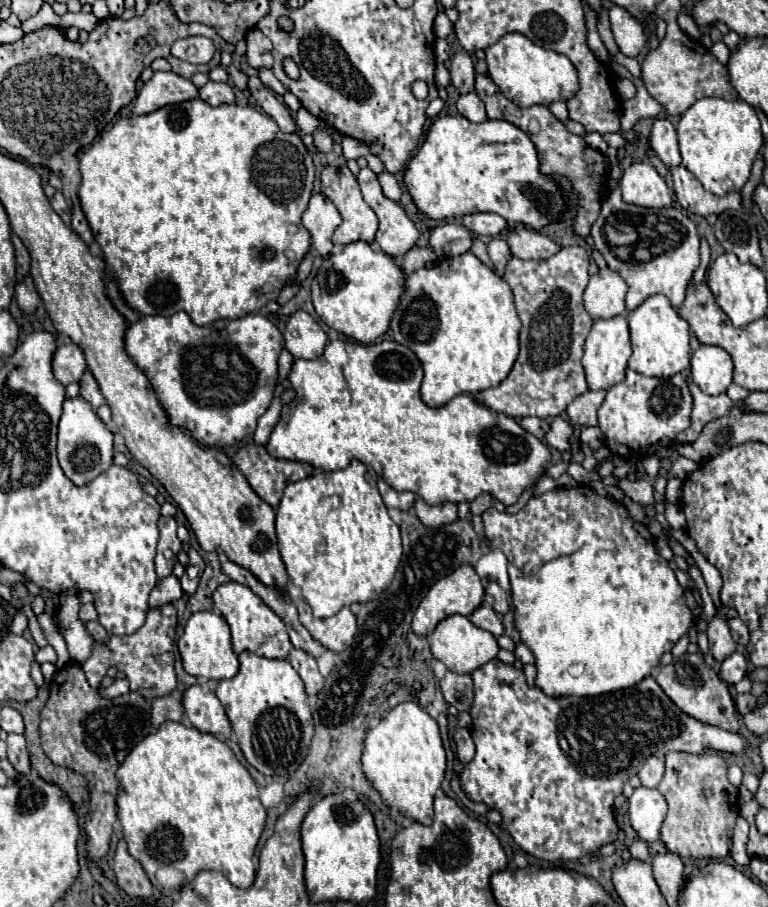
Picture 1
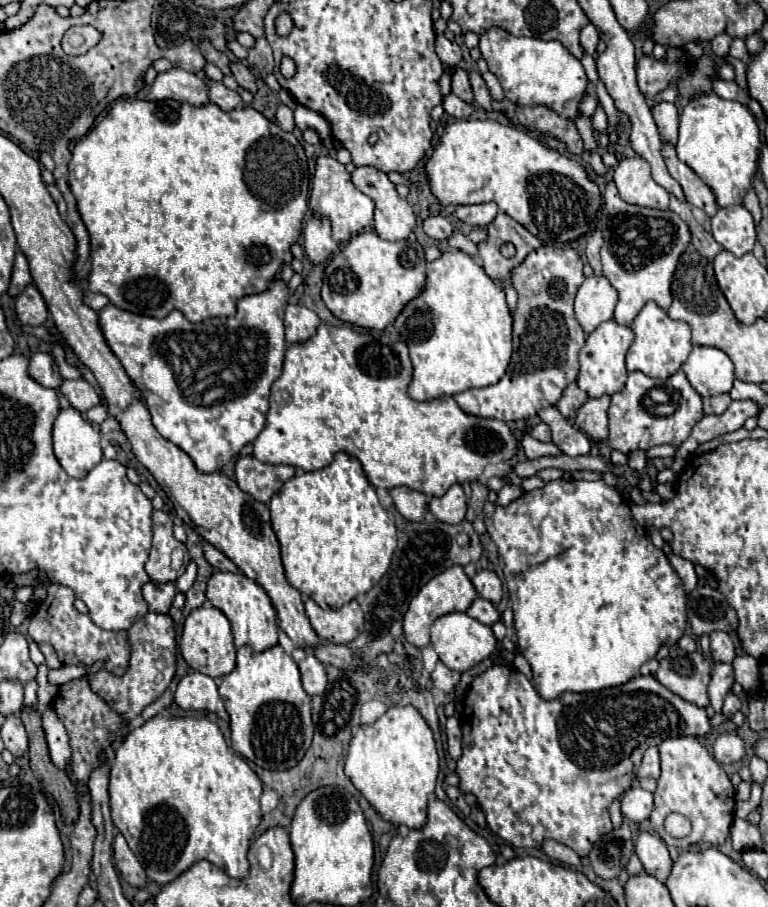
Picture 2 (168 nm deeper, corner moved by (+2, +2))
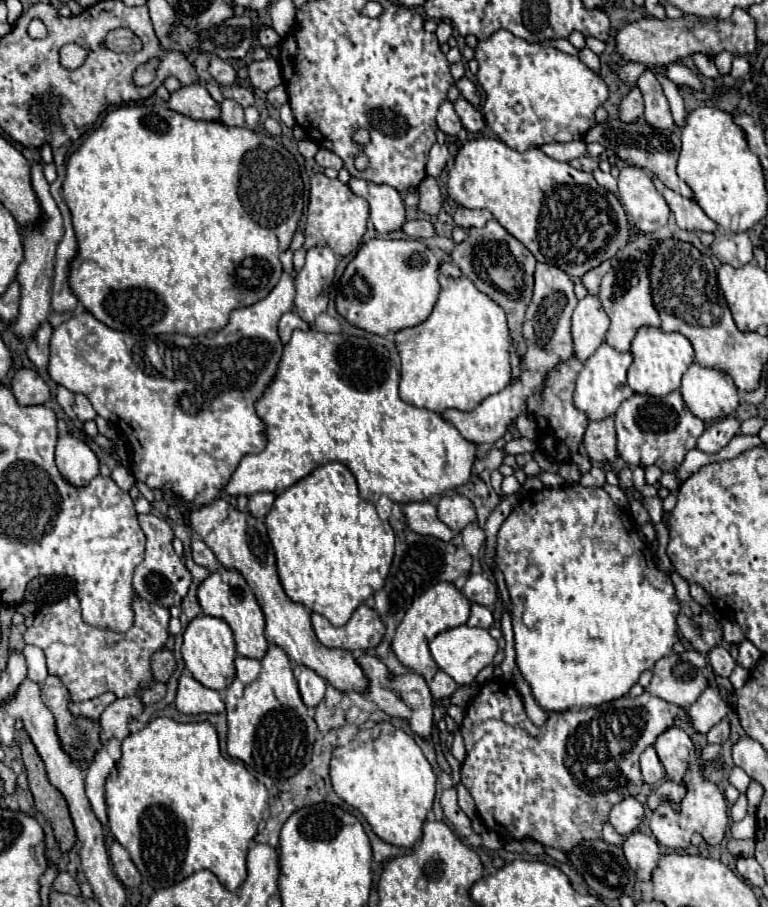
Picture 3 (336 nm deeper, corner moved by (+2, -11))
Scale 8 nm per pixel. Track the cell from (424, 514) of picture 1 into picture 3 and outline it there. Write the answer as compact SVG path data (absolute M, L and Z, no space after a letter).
M444 495L438 503L438 519L450 529L458 527L458 531L462 531L468 523L476 521L476 511L472 501L464 495Z

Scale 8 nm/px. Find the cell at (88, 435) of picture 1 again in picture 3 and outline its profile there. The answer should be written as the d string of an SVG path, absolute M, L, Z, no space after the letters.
M66 433L58 437L56 467L74 487L84 487L98 475L98 457L86 441Z

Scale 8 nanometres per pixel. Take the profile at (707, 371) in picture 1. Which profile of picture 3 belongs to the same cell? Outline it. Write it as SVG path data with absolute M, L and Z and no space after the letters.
M692 363L682 377L680 393L688 409L704 423L734 415L738 409L738 389L726 371Z

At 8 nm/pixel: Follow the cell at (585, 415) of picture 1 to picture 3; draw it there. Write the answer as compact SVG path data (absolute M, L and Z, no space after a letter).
M606 417L602 421L590 421L582 443L590 461L614 461L618 457L614 419Z

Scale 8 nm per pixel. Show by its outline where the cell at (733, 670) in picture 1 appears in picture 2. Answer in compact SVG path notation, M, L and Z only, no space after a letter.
M716 662L712 668L712 680L708 686L708 696L710 696L710 708L718 714L722 710L722 702L726 698L726 694L730 692L734 684L734 670L732 664L722 664Z

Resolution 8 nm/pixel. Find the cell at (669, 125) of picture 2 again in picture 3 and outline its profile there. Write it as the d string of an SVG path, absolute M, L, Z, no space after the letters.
M646 69L640 79L638 79L638 89L644 95L644 107L646 107L646 123L650 123L650 127L658 127L658 131L676 131L668 101L662 93L662 87L658 83L658 79L654 77L654 73L650 69Z

